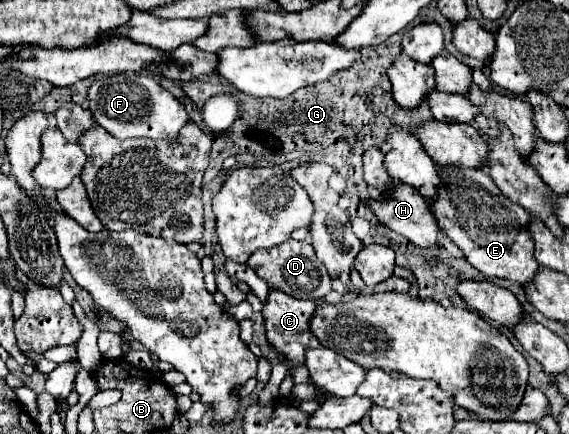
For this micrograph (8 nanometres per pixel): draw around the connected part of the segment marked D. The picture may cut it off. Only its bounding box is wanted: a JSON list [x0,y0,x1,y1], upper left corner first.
[248,239,332,301]

